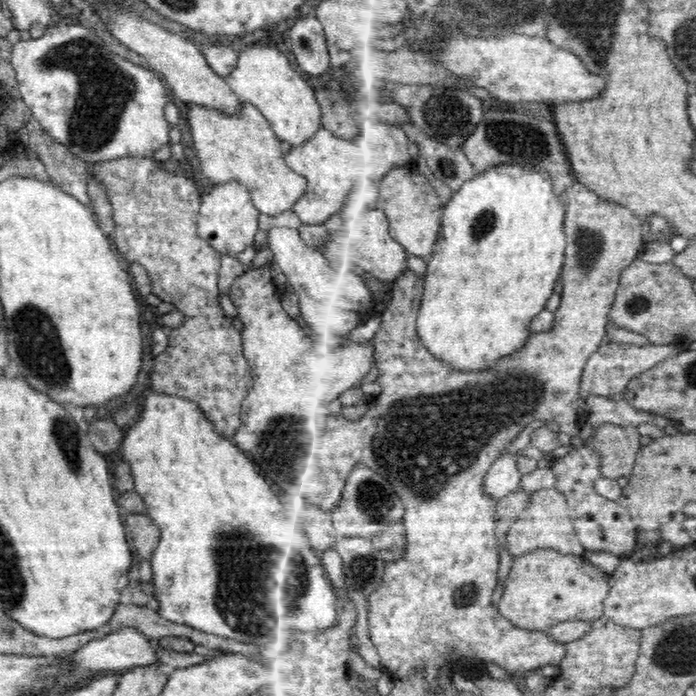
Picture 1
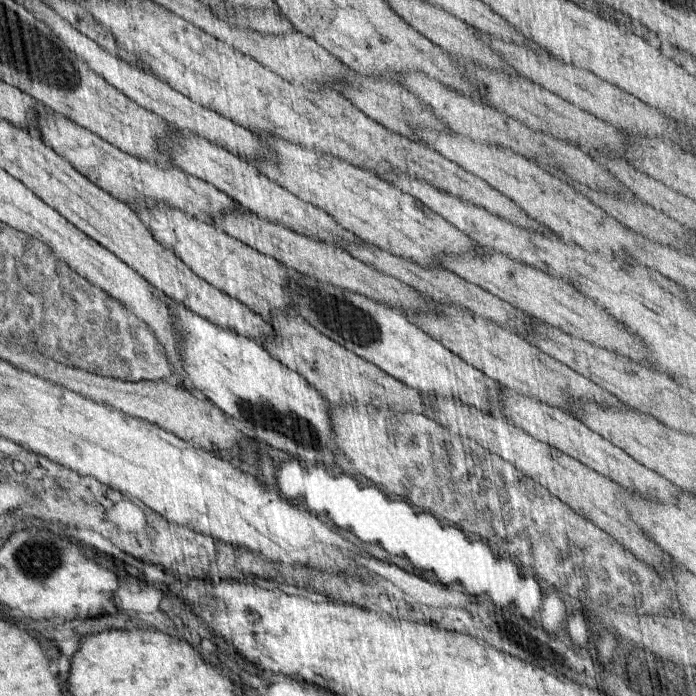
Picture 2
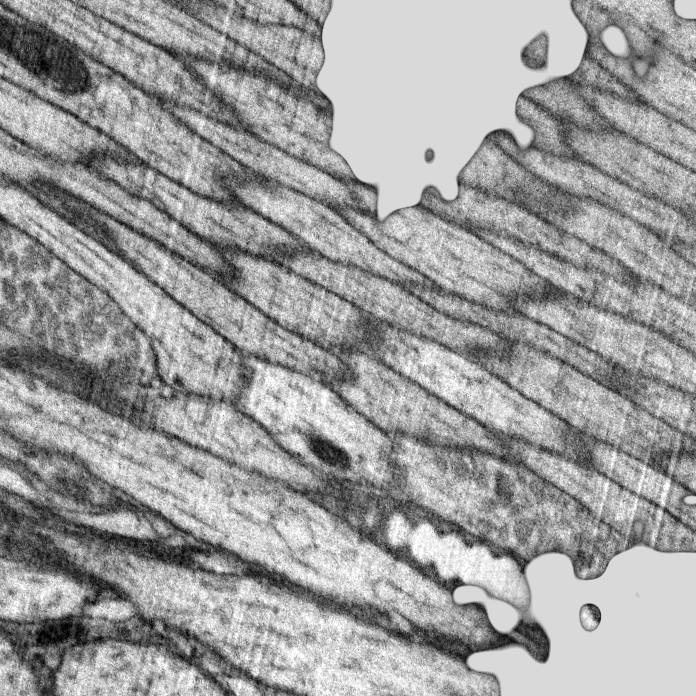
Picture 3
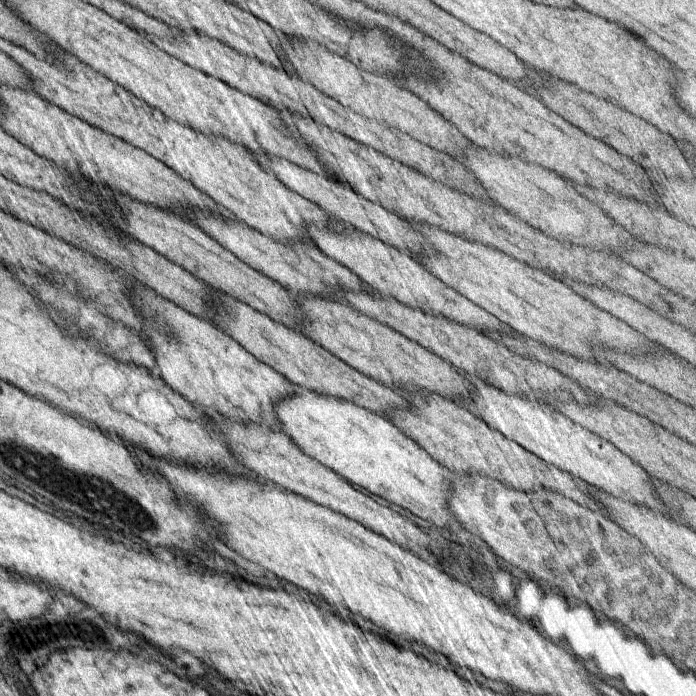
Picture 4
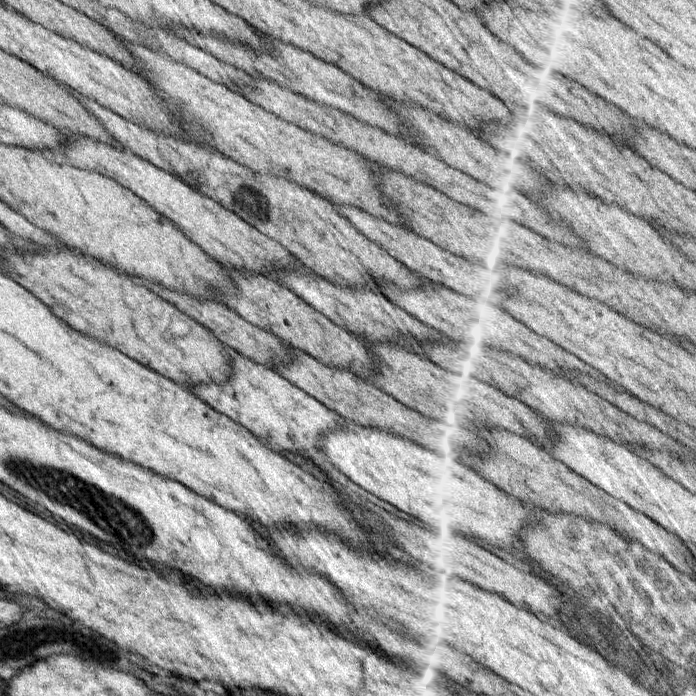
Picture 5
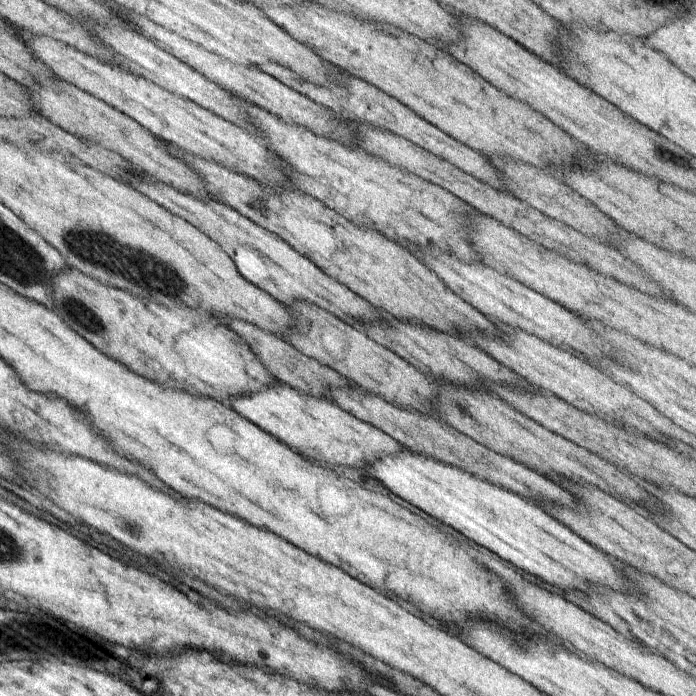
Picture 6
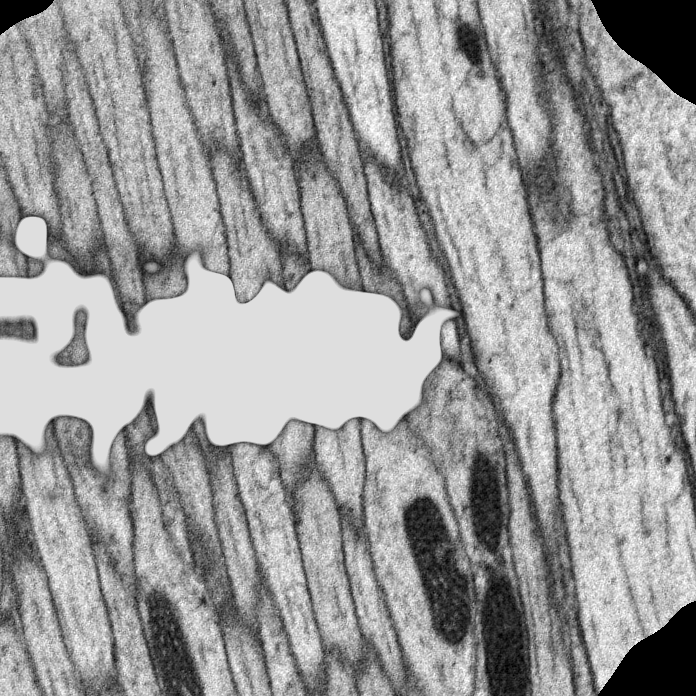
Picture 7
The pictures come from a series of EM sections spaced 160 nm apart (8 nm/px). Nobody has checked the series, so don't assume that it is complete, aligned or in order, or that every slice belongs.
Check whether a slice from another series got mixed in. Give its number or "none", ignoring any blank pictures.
1

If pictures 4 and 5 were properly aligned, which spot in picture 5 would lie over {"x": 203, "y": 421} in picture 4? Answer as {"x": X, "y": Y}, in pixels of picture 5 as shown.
{"x": 202, "y": 426}

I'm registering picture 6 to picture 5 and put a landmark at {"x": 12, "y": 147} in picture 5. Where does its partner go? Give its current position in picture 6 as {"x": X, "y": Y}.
{"x": 13, "y": 142}

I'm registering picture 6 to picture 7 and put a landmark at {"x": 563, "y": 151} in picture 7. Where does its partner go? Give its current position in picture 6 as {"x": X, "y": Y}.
{"x": 347, "y": 640}

